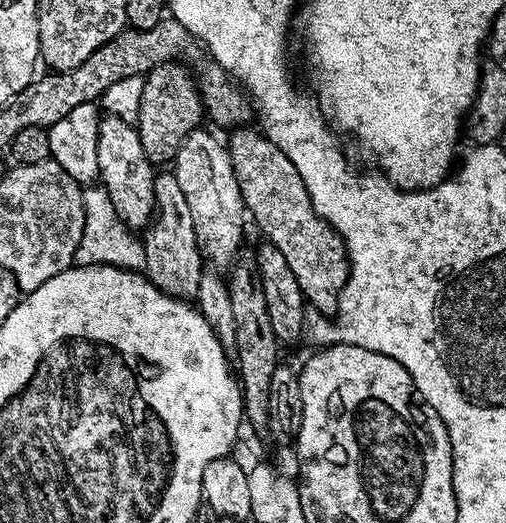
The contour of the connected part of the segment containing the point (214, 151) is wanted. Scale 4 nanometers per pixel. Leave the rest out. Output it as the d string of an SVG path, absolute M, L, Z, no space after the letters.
M206 129L192 132L172 160L172 173L176 181L180 181L184 201L188 201L196 241L202 248L205 262L218 269L229 268L243 250L242 226L248 223L248 212L240 197L240 185L236 185L236 173L232 169L227 144L209 135Z

